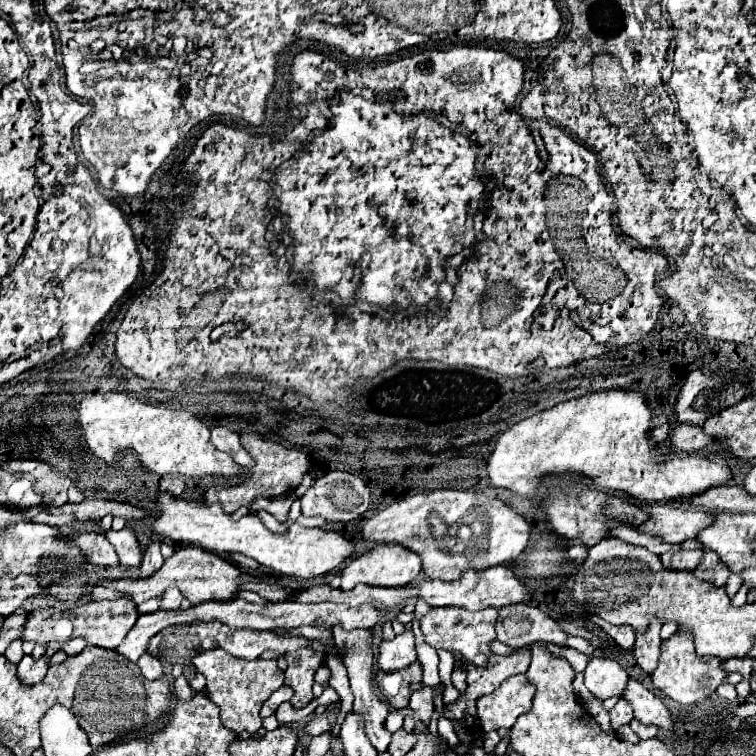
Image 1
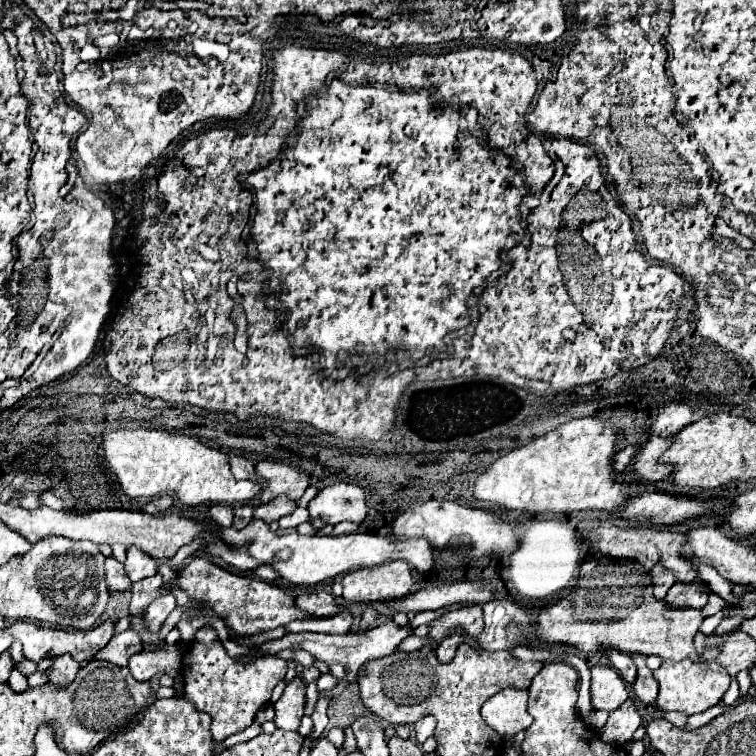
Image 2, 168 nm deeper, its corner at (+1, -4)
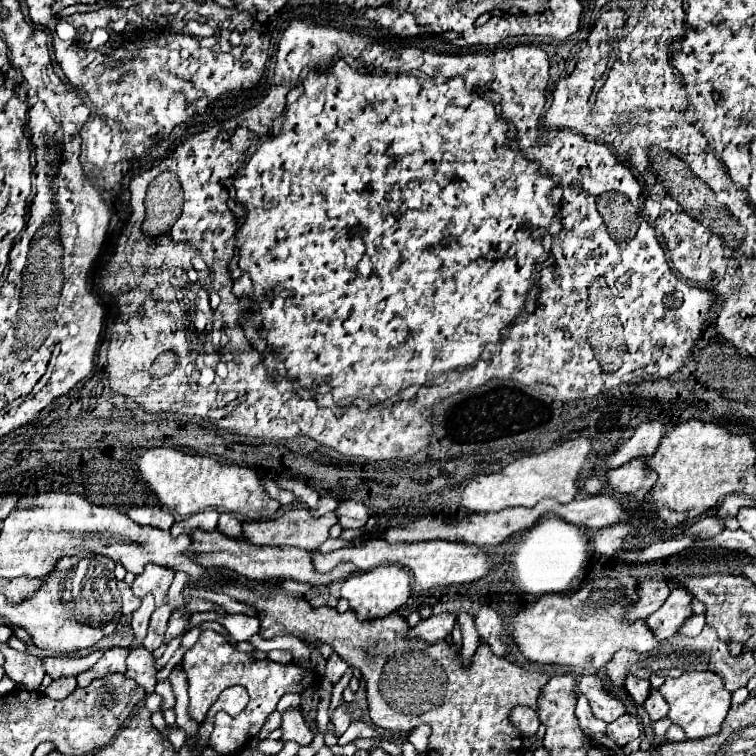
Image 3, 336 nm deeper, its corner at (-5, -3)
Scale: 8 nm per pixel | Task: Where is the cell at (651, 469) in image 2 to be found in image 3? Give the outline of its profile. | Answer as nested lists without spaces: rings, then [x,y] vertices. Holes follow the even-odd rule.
[[[636,457],[634,461],[628,461],[626,465],[608,471],[606,479],[612,491],[618,495],[636,495],[628,499],[642,503],[658,479],[656,473],[644,461],[644,457]]]

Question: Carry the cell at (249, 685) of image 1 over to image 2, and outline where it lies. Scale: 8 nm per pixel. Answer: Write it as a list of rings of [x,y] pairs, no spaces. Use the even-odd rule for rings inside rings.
[[[204,626],[196,632],[196,640],[182,656],[184,698],[190,700],[196,710],[210,714],[212,738],[214,742],[224,742],[228,736],[246,730],[254,722],[256,712],[268,704],[274,686],[286,676],[286,670],[286,660],[272,654],[260,656],[250,664],[232,660],[218,640],[216,630]]]

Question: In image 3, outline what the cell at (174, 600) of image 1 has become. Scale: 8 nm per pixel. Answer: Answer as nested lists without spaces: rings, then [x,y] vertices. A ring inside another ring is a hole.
[[[164,603],[162,607],[158,607],[158,609],[152,613],[150,627],[148,627],[148,635],[146,635],[146,639],[144,639],[144,647],[146,647],[148,651],[154,651],[154,649],[158,649],[158,647],[162,645],[170,615],[172,615],[172,607],[170,607],[168,603]]]

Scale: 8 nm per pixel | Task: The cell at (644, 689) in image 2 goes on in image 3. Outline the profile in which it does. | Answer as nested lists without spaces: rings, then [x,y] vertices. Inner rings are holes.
[[[652,687],[652,689],[650,689],[650,695],[648,695],[646,701],[644,701],[644,709],[646,709],[648,715],[656,721],[656,719],[666,717],[666,713],[668,713],[668,703],[666,703],[664,697],[660,695],[660,691]]]

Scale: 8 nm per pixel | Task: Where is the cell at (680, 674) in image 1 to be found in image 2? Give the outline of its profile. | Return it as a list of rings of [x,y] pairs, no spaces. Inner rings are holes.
[[[664,660],[662,666],[654,672],[654,678],[660,686],[660,694],[656,700],[656,706],[660,710],[678,710],[684,712],[686,716],[698,714],[708,710],[714,704],[720,704],[724,692],[730,686],[730,676],[718,662],[692,662],[692,660],[680,660],[680,662],[670,662]]]

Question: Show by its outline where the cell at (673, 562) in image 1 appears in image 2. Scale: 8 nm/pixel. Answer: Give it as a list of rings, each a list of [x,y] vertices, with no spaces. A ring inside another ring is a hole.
[[[658,562],[650,570],[650,576],[652,576],[652,586],[654,586],[654,598],[664,598],[666,592],[670,590],[670,586],[674,584],[674,574],[670,570],[666,570],[662,566],[662,562]]]

